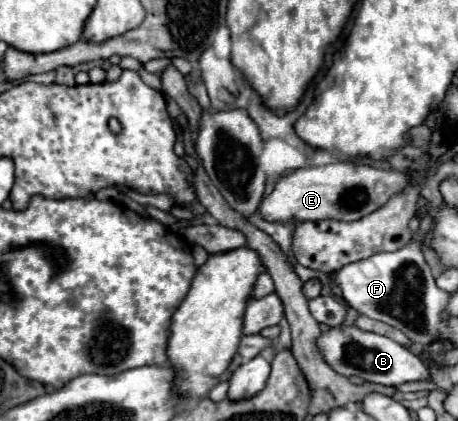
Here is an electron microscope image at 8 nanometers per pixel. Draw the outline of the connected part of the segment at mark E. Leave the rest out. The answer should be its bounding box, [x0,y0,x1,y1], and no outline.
[257,163,409,225]

